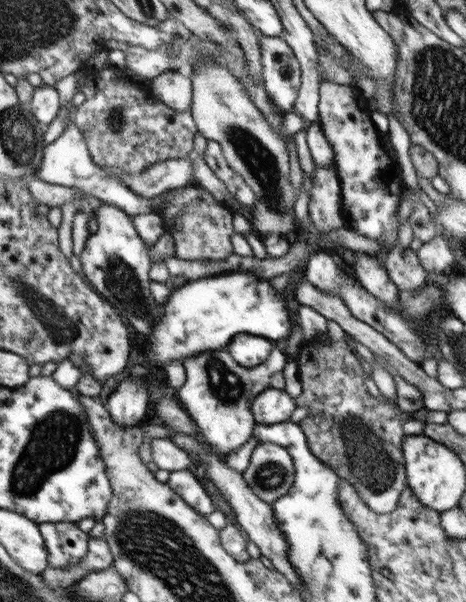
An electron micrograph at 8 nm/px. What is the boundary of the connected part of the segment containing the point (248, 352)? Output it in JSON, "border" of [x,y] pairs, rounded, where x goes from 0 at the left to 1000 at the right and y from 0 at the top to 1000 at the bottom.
{"border":[[[509,555],[485,580],[517,610],[547,610],[564,603],[584,581],[586,566],[539,555]]]}

